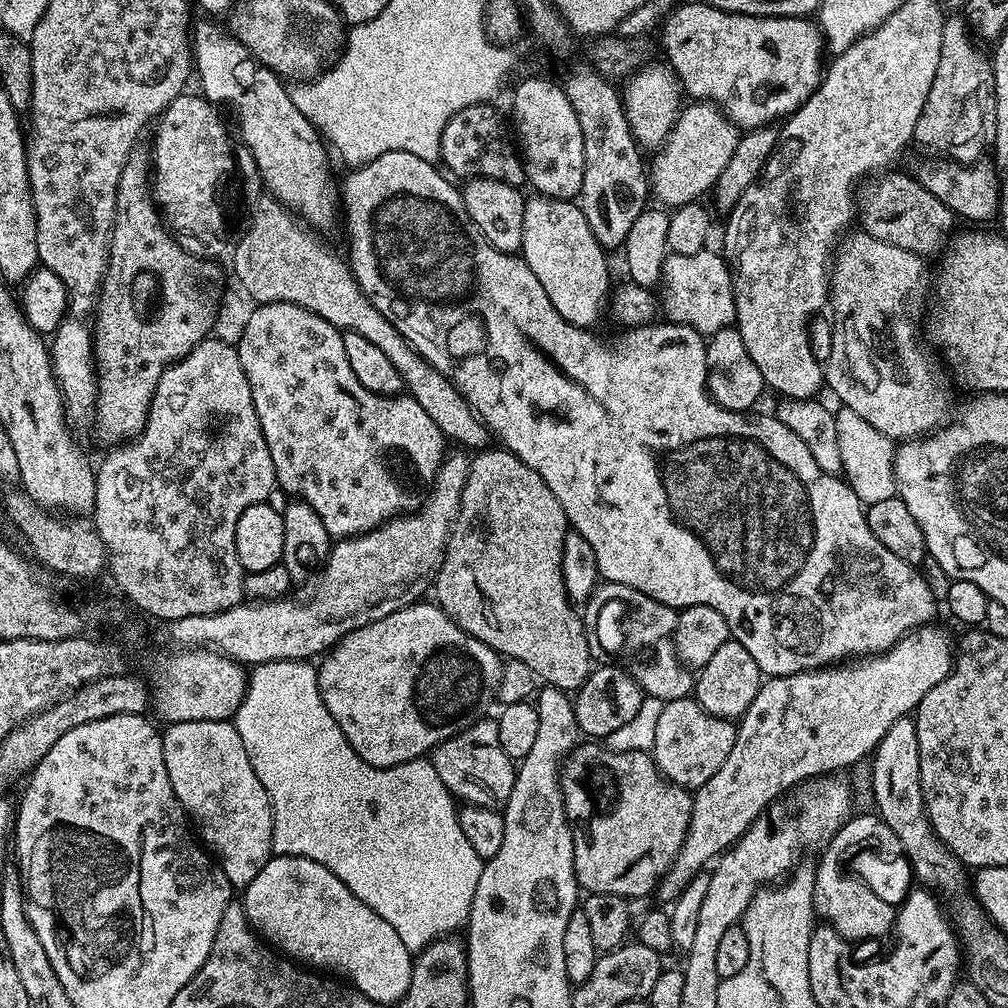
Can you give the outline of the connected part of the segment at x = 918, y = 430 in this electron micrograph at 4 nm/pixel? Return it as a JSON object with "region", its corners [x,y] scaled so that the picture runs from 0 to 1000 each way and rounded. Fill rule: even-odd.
{"region":[[[845,228],[834,237],[823,267],[823,310],[825,306],[829,326],[825,329],[821,357],[819,353],[815,361],[817,381],[836,404],[847,407],[888,438],[916,435],[930,428],[941,416],[940,408],[944,405],[944,389],[939,379],[925,366],[924,355],[913,346],[917,297],[922,297],[927,282],[921,262],[918,255],[895,248],[895,244],[883,244],[871,240],[862,230]]]}

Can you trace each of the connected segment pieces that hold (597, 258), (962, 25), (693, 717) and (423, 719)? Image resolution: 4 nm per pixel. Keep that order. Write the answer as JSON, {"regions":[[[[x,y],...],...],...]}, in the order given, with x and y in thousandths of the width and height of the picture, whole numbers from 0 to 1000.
{"regions":[[[[528,192],[521,197],[520,211],[518,212],[518,244],[516,245],[518,257],[522,260],[522,264],[526,268],[530,268],[530,276],[534,276],[534,280],[538,280],[538,288],[542,288],[542,296],[546,296],[546,300],[550,304],[550,308],[554,308],[554,312],[558,312],[558,315],[562,315],[562,319],[565,319],[574,325],[586,326],[587,321],[591,321],[595,317],[595,313],[600,313],[601,303],[605,297],[605,281],[603,282],[603,258],[601,248],[593,240],[593,236],[589,236],[589,228],[585,228],[585,220],[581,220],[581,212],[577,212],[574,201],[567,198],[555,198],[549,194],[538,194]]],[[[941,15],[935,30],[935,54],[931,58],[931,69],[927,73],[919,105],[915,105],[907,136],[910,144],[944,147],[943,158],[958,164],[975,156],[972,154],[978,151],[988,120],[984,62],[968,47],[969,41],[962,35],[959,23],[951,15]]],[[[689,692],[681,694],[664,694],[658,699],[659,702],[651,710],[651,719],[647,722],[647,742],[645,749],[651,756],[651,763],[659,769],[660,774],[668,777],[673,782],[689,784],[695,782],[724,752],[724,746],[728,744],[730,736],[731,719],[725,714],[717,714],[704,708]]],[[[414,597],[399,605],[391,605],[391,609],[383,609],[383,613],[375,613],[375,617],[367,617],[363,621],[343,629],[315,659],[317,688],[323,696],[323,704],[327,704],[327,712],[331,712],[331,716],[335,716],[335,720],[339,720],[339,728],[343,728],[343,736],[347,736],[347,740],[351,740],[355,752],[359,752],[359,756],[363,756],[367,760],[386,762],[424,751],[430,743],[442,736],[443,733],[450,732],[455,726],[462,725],[464,721],[470,720],[475,714],[481,713],[483,706],[480,705],[487,700],[488,694],[490,698],[496,685],[501,661],[501,656],[496,648],[491,647],[486,641],[482,641],[482,637],[462,629],[462,625],[454,622],[437,604],[436,599],[432,597],[421,598]]]]}

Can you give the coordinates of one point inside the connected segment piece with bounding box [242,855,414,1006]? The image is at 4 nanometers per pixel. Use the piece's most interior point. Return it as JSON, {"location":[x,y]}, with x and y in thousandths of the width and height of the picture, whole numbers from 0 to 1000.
{"location":[294,898]}

